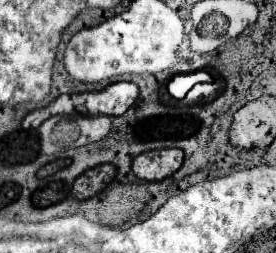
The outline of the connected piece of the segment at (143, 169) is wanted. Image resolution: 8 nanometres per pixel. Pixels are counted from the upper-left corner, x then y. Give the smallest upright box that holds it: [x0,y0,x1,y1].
[132,148,184,180]

